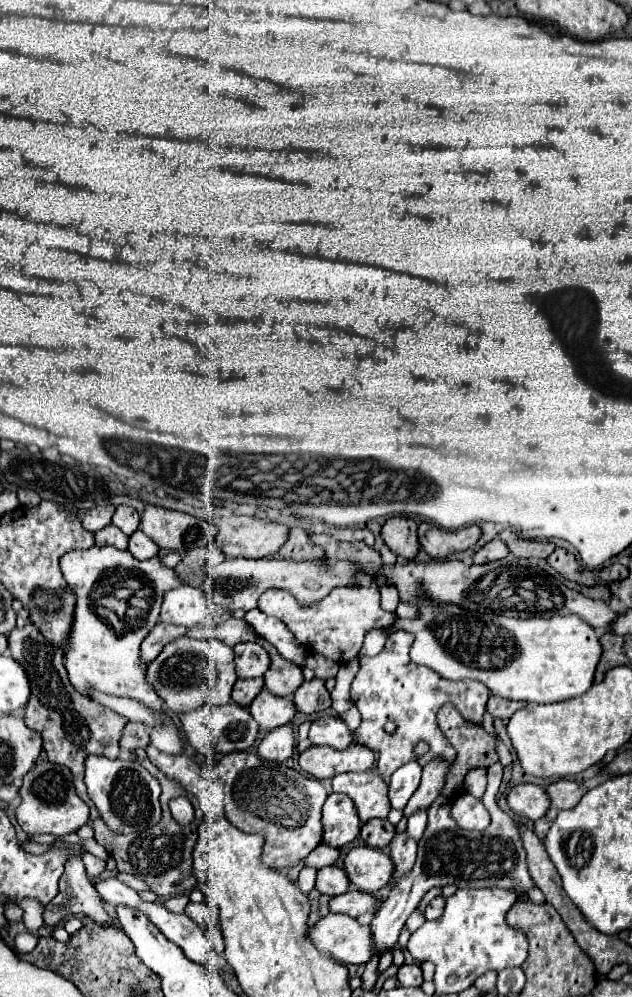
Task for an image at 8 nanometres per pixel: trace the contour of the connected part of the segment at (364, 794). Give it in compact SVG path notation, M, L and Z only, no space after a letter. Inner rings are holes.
M371 770L361 774L337 774L333 778L333 792L343 792L355 802L361 824L373 818L387 818L391 812L387 782Z

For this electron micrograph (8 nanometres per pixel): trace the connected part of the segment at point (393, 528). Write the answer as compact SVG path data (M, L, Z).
M393 516L381 528L381 536L385 544L401 558L413 560L419 552L417 542L417 524L407 516Z

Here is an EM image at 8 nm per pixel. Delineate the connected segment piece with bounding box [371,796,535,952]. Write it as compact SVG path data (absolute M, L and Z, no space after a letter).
M439 796L429 812L427 828L419 840L417 862L411 872L407 872L387 894L379 914L371 922L375 950L383 952L385 948L393 948L401 928L405 926L409 914L419 906L425 892L433 886L455 884L457 888L507 888L525 894L533 888L533 880L527 872L525 852L519 840L519 830L515 820L499 810L495 802L495 824L491 824L485 832L461 830L457 822L451 818L451 800L447 796Z

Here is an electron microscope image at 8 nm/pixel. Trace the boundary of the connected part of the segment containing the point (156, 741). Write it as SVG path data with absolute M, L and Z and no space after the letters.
M167 718L167 728L155 728L151 732L151 744L167 754L183 754L183 744L179 740L175 724Z

